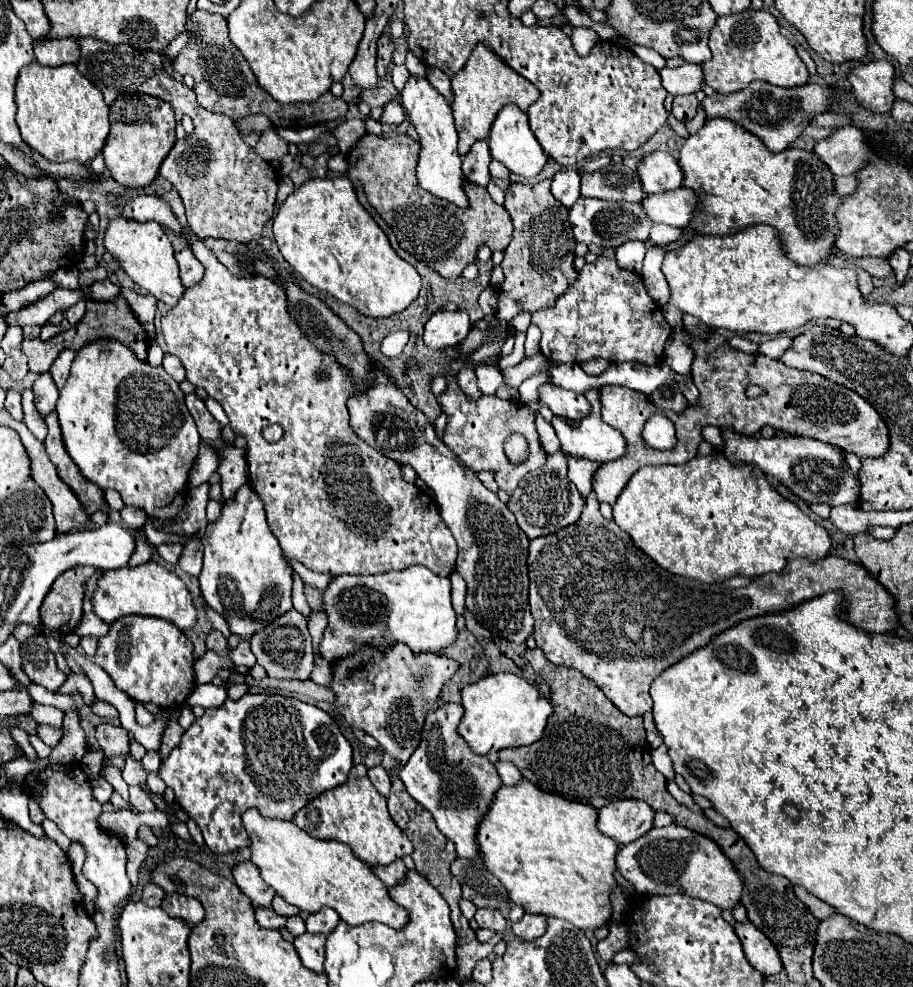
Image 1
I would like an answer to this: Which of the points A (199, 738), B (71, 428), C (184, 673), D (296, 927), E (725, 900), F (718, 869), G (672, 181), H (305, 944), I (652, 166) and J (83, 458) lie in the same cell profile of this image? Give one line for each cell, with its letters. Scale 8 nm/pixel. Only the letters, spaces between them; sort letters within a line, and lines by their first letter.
A
B J
C
D
E F
G I
H

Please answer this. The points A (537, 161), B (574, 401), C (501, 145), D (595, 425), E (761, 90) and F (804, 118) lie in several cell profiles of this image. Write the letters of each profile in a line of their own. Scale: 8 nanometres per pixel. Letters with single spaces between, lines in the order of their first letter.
A C
B
D
E F

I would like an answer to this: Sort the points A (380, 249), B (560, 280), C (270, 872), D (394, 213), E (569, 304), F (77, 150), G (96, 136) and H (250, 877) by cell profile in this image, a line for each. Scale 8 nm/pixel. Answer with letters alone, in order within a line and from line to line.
A
B
C
D
E
F G
H

